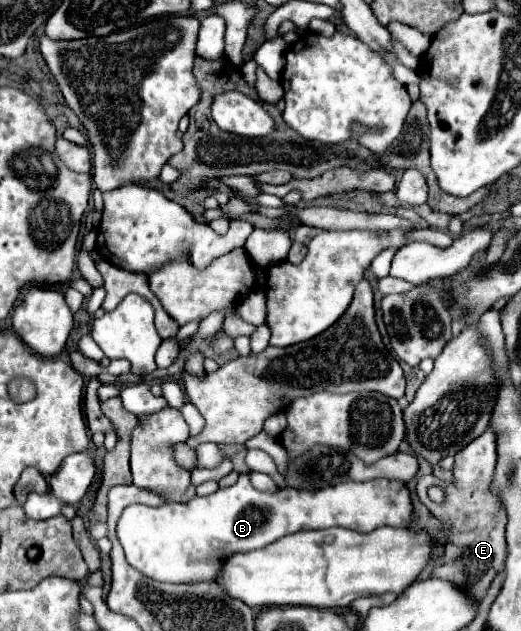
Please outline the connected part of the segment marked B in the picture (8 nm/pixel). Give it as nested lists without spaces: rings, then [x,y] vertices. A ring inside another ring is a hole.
[[[240,474],[234,486],[204,498],[196,496],[188,502],[162,504],[158,508],[144,504],[128,506],[116,530],[128,564],[144,576],[160,582],[200,582],[214,580],[220,568],[218,562],[230,552],[256,550],[298,530],[324,530],[332,526],[358,532],[372,532],[380,526],[410,528],[412,512],[410,490],[406,484],[398,484],[398,480],[346,482],[318,492],[284,488],[270,494],[252,488],[248,476]]]

